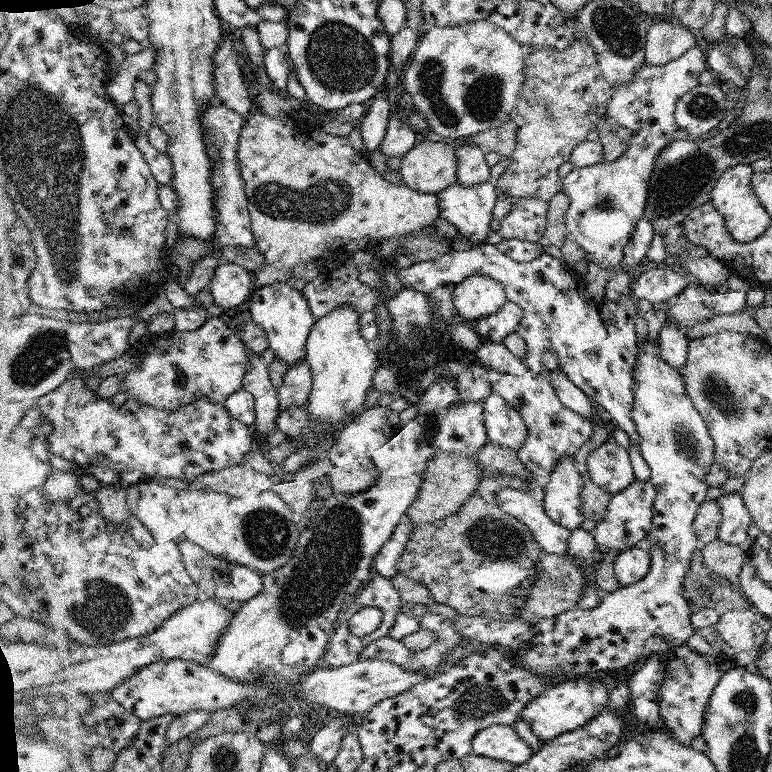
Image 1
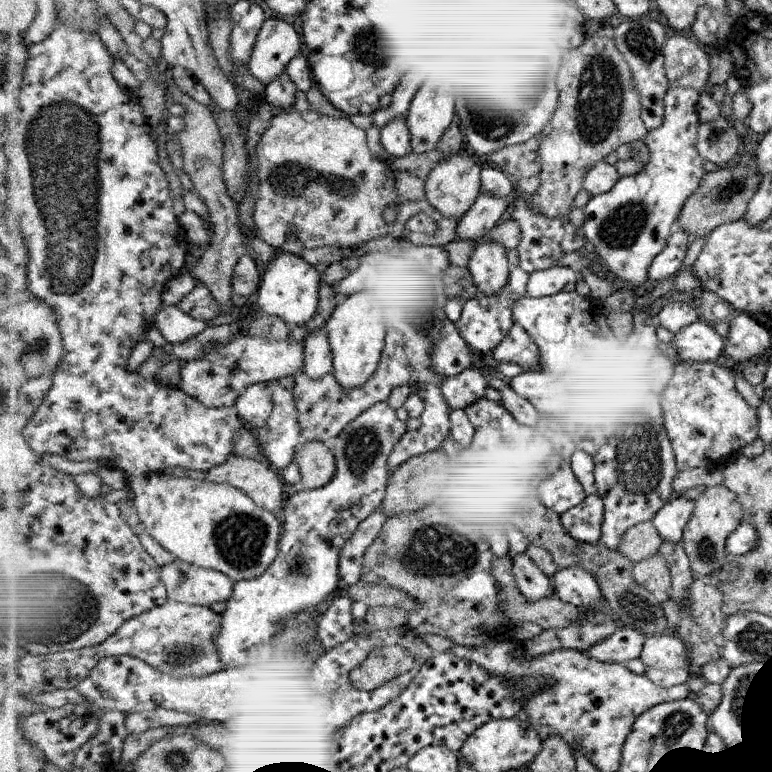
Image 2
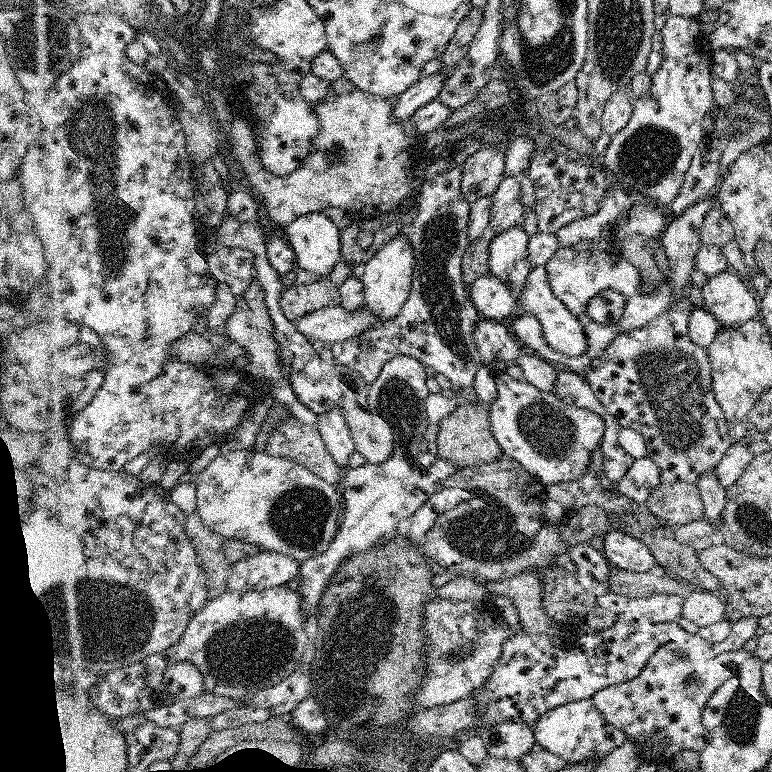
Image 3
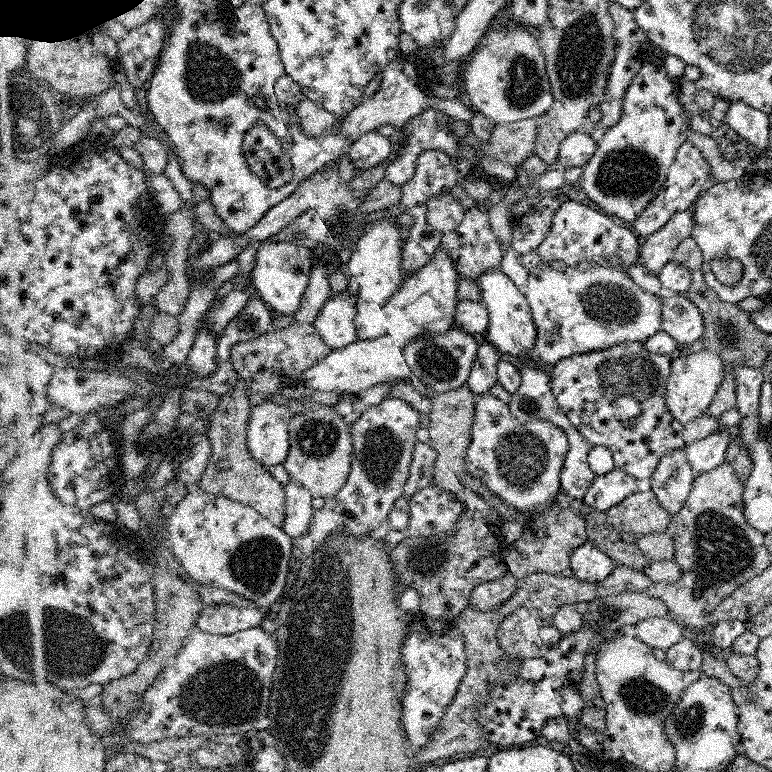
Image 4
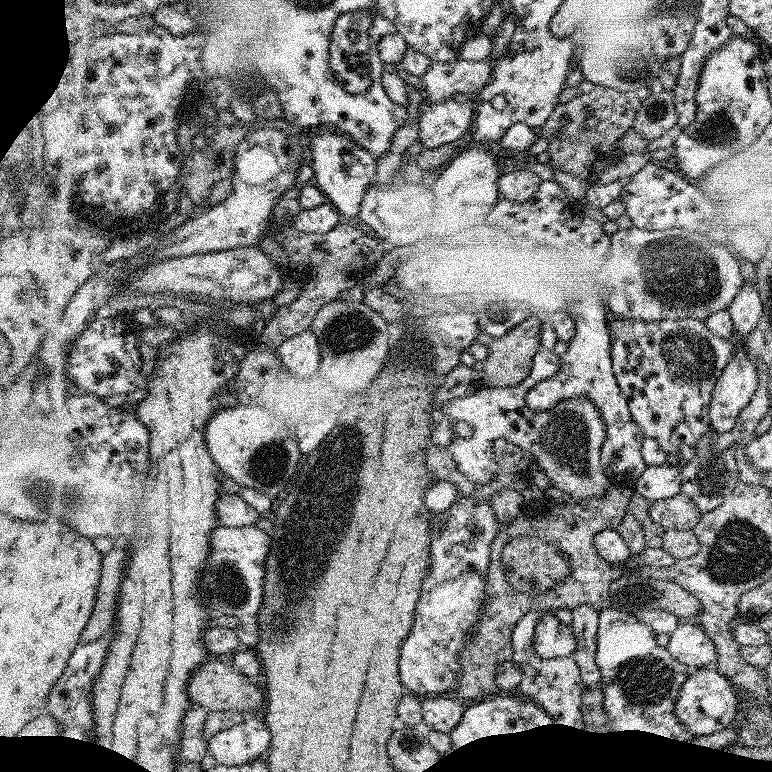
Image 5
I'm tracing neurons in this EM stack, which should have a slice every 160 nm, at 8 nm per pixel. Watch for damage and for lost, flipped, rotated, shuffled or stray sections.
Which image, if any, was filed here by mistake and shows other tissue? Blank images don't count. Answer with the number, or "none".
none

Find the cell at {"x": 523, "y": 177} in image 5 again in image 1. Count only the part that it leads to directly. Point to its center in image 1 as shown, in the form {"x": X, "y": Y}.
{"x": 430, "y": 167}

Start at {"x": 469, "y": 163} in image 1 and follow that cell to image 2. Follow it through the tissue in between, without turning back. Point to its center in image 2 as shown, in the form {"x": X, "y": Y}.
{"x": 485, "y": 215}

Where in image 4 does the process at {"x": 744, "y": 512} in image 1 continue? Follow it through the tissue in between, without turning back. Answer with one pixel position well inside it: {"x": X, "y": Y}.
{"x": 704, "y": 454}

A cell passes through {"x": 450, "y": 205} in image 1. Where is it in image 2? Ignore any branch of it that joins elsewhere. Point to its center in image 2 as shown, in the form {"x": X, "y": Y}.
{"x": 489, "y": 266}

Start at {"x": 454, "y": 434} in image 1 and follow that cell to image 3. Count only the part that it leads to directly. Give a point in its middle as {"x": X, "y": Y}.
{"x": 436, "y": 328}

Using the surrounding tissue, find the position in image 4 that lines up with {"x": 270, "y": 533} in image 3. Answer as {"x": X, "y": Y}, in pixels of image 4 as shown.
{"x": 233, "y": 581}

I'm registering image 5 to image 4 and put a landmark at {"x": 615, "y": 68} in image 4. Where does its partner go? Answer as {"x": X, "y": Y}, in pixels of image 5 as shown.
{"x": 708, "y": 43}

